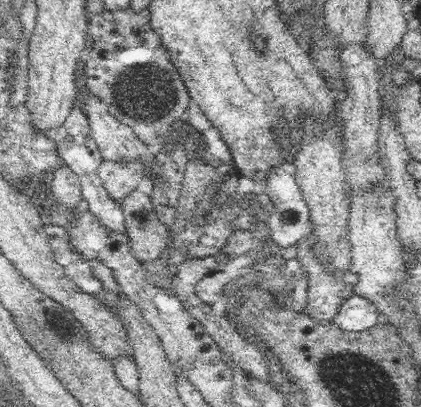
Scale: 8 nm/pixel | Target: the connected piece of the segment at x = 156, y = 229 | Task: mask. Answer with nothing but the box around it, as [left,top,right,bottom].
[121,177,170,262]

